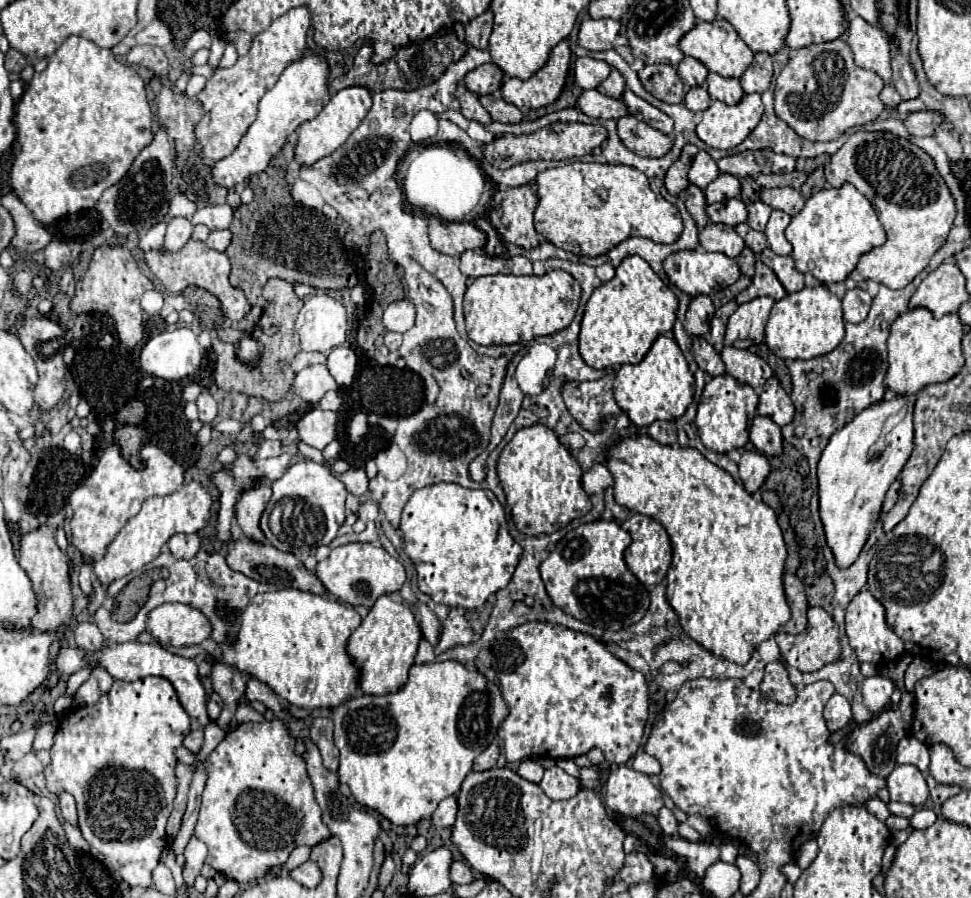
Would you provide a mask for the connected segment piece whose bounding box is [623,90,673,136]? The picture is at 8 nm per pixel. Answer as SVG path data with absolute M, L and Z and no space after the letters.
M627 90L627 92L623 94L623 102L627 104L631 116L635 116L635 118L647 122L649 126L661 130L661 132L667 134L667 136L673 134L673 118L667 116L665 112L661 112L659 108L651 106L651 104L645 102L643 98L639 98L637 94L631 94L631 90Z

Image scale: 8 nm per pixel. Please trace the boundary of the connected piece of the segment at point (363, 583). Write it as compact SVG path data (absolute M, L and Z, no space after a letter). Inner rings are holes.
M359 542L333 548L331 554L317 564L315 574L331 596L335 596L341 602L347 602L353 608L355 606L371 608L381 594L393 594L405 582L403 564L397 562L393 556L389 556L385 548L373 544L359 544Z

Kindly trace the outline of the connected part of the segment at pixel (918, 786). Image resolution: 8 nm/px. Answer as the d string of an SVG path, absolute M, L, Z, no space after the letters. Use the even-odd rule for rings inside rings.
M899 764L887 776L887 790L893 802L907 802L913 806L923 806L929 798L929 788L923 774L911 764Z

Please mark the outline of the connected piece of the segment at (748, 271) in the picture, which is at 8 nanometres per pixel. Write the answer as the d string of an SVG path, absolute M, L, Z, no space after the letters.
M745 248L739 256L737 256L737 262L739 262L739 268L741 268L741 272L745 274L745 276L753 276L755 274L755 254L749 250L749 248Z

